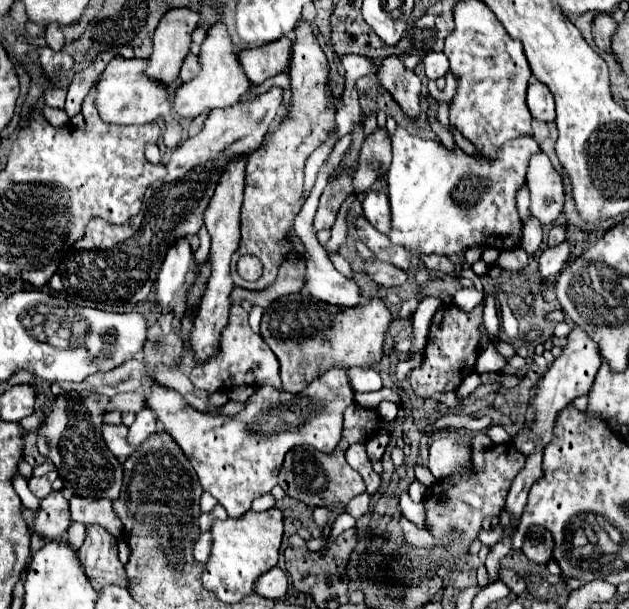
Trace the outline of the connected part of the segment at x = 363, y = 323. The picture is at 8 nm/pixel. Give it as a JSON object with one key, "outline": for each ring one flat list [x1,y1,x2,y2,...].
{"outline":[[293,293,275,299,265,309,261,337,279,359,283,389,299,393,331,367,371,367,379,363,385,355,383,343,391,325,393,313,381,299,369,299,367,305,357,307,335,307,307,293]]}

